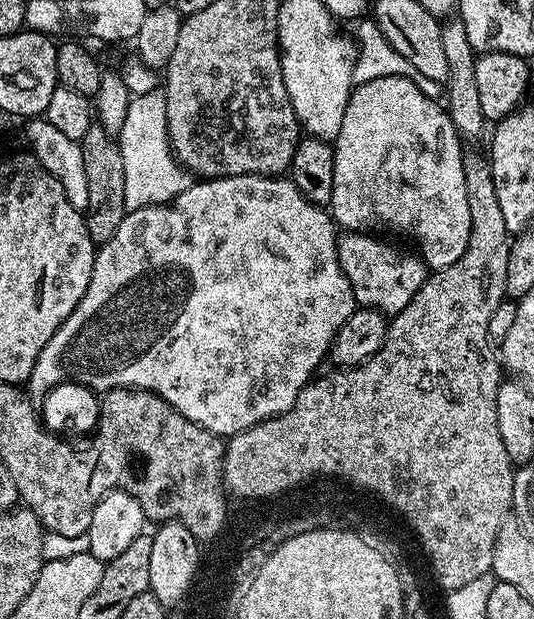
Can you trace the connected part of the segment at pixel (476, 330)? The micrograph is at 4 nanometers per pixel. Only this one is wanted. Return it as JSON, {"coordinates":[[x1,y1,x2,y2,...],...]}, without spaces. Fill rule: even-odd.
{"coordinates":[[468,152,463,155,462,163,464,164,464,180,468,188,468,212,472,220,470,239,464,256,460,256,456,264,448,264,448,268,433,271,427,277,425,284,416,292,416,296,408,300,408,308,404,308,389,319,384,344,369,360,358,366,336,368,324,379,313,379,307,382,306,387,296,396,296,404,292,404,288,412,277,414,274,418,264,420,252,428,241,430,239,434,233,435,226,442,226,458,222,461,223,480,228,480,235,490,243,494,270,494,271,491,290,486,290,483,298,482,298,479,306,478,307,475,317,471,346,475,346,478,355,479,357,483,374,486,374,490,382,490,382,494,386,494,390,502,398,502,398,506,402,506,402,510,406,510,406,514,414,518,414,525,418,526,418,530,422,530,422,537,426,538,426,546,430,547,430,553,436,560,432,565,432,578,435,578,446,592,460,588,460,584,469,584,470,581,491,573,494,545,499,532,502,531,503,522,507,521,512,510,512,484,516,469,515,463,511,462,508,456,508,448,504,448,504,440,500,440,500,424,496,420,496,396,504,381,504,370,500,365,500,358,495,347,494,350,490,347,490,321,493,320,502,298,507,297,506,273,512,235,508,232,508,228,504,228,504,215,500,213,500,200,496,200,496,188,492,184,492,172,487,155],[348,384,352,386,350,392,354,394,366,388,374,388,374,394,376,392,380,394,382,408,378,410,378,414,374,414,374,420,372,416,370,420,362,420,362,416,358,416,360,420,350,420,350,418,344,420,344,392,348,394]]}

